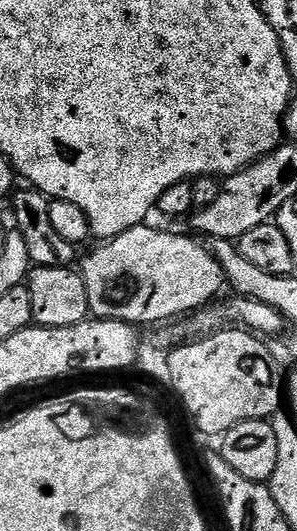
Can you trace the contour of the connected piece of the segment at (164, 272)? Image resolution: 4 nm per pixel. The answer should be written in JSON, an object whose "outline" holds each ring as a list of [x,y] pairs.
{"outline":[[[143,225],[98,245],[80,266],[82,280],[88,289],[91,316],[99,319],[122,319],[135,325],[161,324],[163,321],[174,321],[170,319],[185,311],[194,311],[208,302],[224,287],[222,270],[209,250],[203,244],[201,247],[197,238],[194,239],[189,239],[186,235],[173,235],[170,231],[153,231],[150,225]]]}

